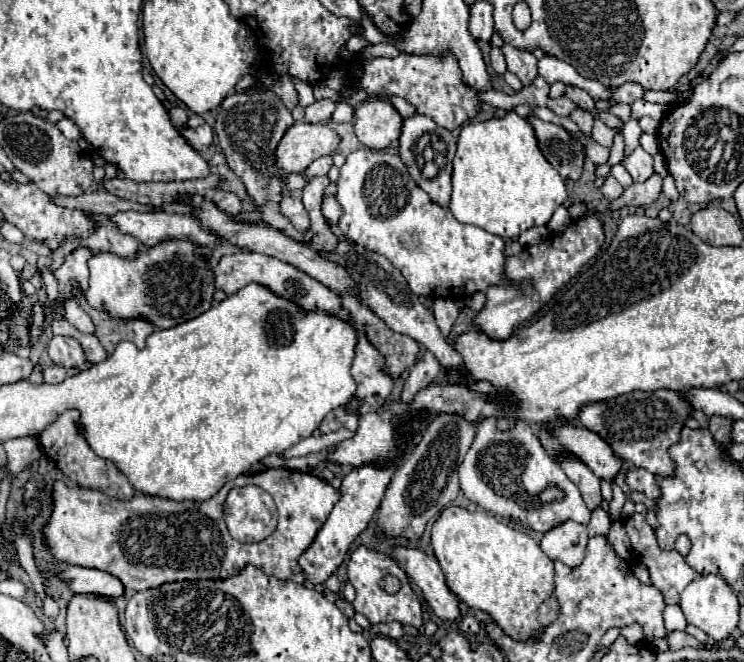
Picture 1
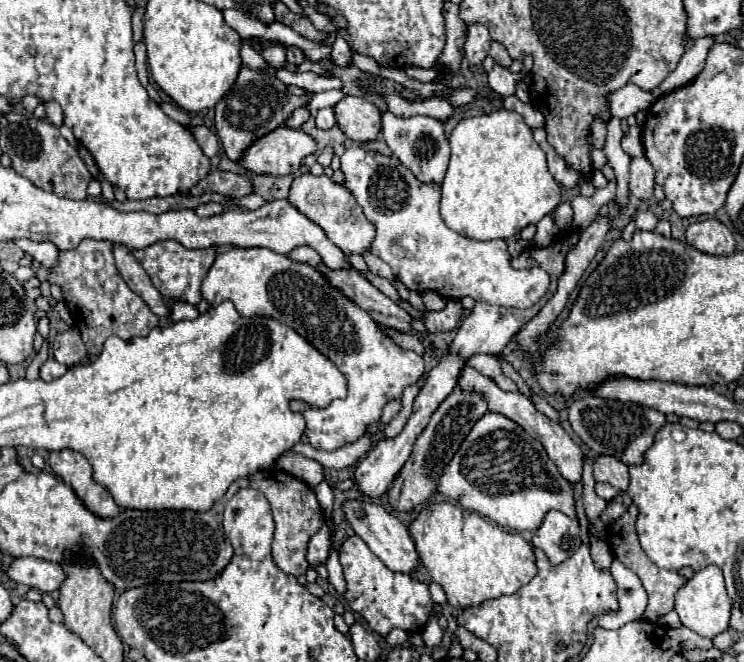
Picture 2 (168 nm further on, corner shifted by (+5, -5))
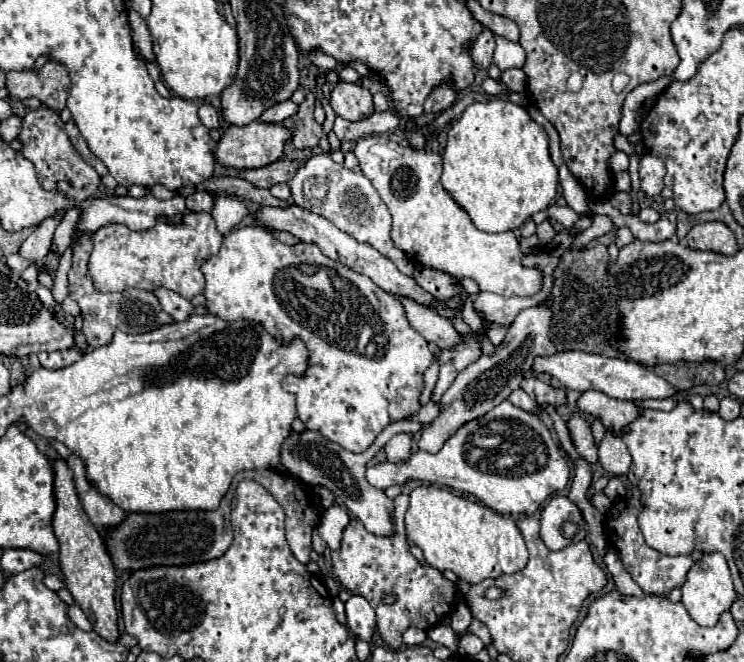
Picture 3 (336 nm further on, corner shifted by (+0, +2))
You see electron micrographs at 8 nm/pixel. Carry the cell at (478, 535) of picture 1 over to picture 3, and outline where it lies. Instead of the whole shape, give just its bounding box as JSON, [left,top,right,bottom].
[405,485,529,585]

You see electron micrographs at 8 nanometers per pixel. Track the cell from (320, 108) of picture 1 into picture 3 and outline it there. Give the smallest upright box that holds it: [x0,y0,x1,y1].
[261,101,299,123]

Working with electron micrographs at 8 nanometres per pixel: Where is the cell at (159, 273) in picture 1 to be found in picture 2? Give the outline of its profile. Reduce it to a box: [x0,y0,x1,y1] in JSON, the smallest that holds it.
[170,302,198,322]

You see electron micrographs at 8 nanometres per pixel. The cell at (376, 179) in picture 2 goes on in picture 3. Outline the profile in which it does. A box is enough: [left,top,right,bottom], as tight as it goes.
[353,135,543,297]

